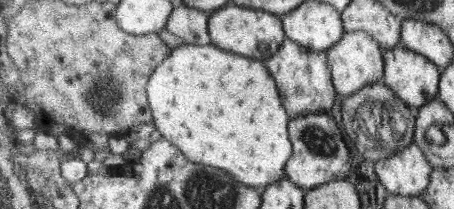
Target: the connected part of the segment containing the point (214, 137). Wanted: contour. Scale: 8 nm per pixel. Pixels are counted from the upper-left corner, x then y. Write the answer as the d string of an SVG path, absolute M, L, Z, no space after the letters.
M183 43L181 46L173 49L170 56L160 63L158 69L152 73L152 78L148 84L148 101L152 108L153 124L156 130L162 135L162 138L171 141L177 148L181 147L181 151L185 151L185 155L189 155L189 159L193 162L205 163L205 165L213 165L213 167L219 167L219 169L225 169L231 175L235 175L237 181L241 181L241 183L258 190L262 191L271 183L285 179L285 177L288 177L285 166L288 165L293 155L291 137L289 137L289 119L292 119L292 117L285 111L286 108L283 107L284 101L281 98L280 89L277 89L277 83L275 83L273 75L267 71L265 65L266 62L263 60L225 51L213 43L209 45Z

